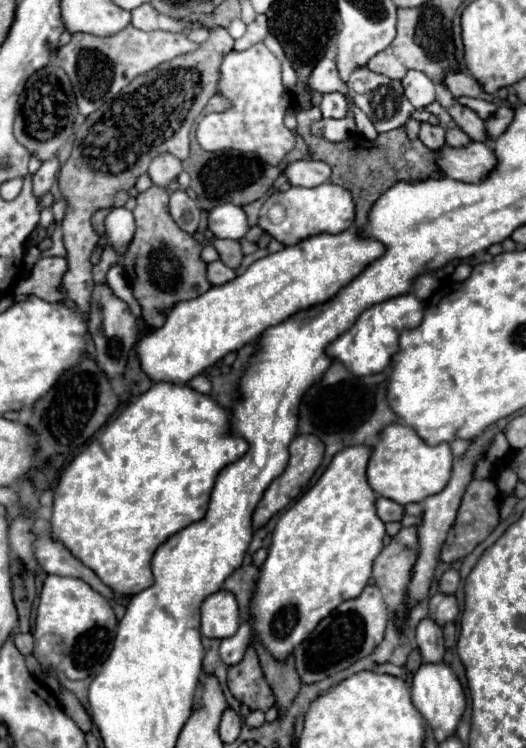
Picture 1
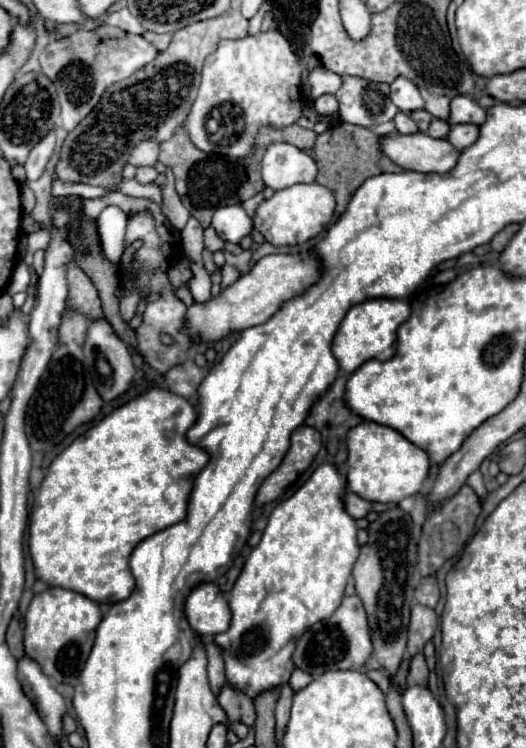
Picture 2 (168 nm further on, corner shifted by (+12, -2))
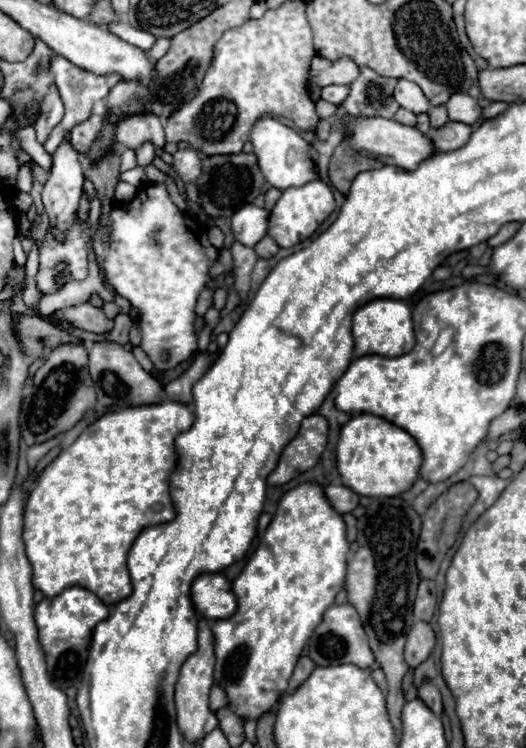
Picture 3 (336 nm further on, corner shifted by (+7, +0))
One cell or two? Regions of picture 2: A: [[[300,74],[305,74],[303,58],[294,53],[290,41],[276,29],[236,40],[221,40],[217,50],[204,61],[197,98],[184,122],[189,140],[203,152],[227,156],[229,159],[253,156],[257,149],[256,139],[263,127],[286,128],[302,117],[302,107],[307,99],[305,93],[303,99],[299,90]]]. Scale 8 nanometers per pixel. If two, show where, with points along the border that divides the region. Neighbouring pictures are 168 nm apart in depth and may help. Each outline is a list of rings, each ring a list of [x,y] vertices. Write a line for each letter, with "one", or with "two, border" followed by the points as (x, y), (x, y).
A: one

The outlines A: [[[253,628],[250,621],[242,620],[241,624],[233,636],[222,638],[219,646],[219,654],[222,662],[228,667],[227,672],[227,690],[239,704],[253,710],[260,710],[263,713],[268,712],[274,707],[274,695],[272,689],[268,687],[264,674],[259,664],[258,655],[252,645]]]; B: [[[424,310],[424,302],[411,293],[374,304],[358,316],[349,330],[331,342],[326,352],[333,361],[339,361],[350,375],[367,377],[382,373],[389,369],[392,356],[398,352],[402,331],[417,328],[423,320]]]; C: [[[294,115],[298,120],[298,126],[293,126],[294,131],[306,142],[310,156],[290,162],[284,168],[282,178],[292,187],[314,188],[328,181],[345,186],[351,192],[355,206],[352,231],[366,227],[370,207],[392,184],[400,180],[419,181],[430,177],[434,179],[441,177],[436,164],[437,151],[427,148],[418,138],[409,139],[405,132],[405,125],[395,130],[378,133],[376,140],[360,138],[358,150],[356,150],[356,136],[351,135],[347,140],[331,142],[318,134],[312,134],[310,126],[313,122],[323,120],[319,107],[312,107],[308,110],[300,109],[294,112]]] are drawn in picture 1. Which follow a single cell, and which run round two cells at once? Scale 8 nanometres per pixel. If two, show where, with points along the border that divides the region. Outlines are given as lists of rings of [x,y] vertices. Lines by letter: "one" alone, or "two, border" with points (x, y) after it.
A: two, border (251, 643), (243, 653), (243, 657), (229, 666)
B: one
C: two, border (310, 156), (323, 161), (329, 167), (331, 180)

